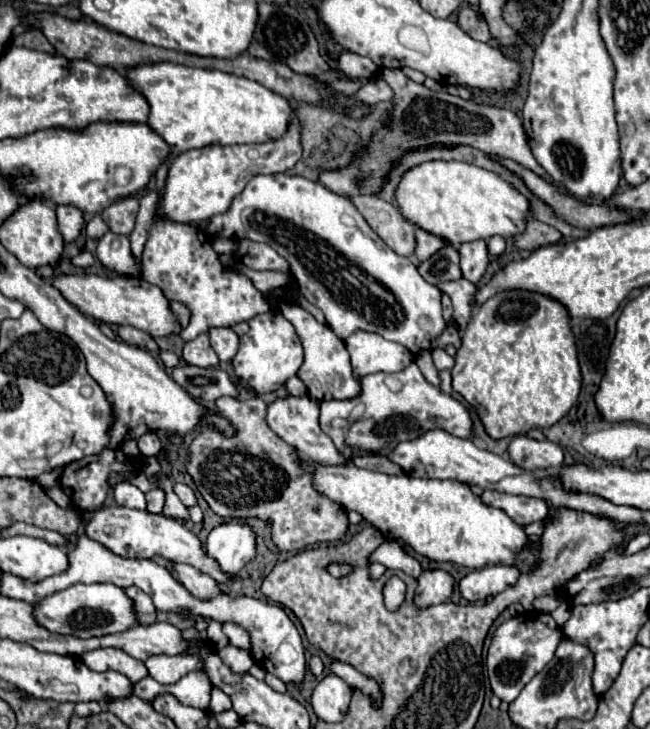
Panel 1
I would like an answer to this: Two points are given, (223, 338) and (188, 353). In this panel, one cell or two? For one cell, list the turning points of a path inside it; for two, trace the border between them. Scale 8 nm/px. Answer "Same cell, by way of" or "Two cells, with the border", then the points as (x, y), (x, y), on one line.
Two cells, with the border (208, 333), (212, 348), (215, 350), (215, 353), (217, 353), (217, 357), (220, 359), (220, 362), (222, 364)

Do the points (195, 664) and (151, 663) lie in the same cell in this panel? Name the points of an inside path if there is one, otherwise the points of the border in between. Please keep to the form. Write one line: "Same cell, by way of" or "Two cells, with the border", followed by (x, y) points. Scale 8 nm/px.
Same cell, by way of (173, 660)

